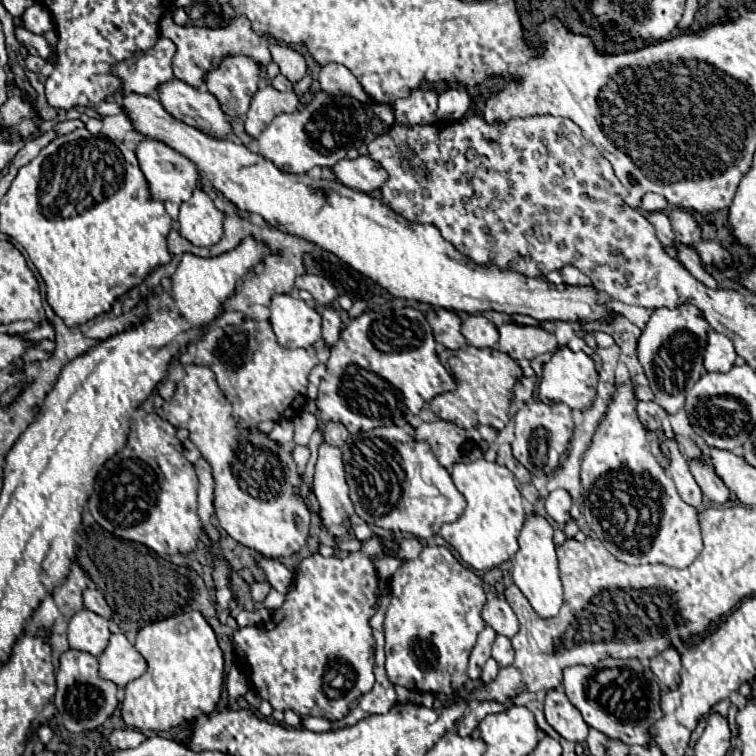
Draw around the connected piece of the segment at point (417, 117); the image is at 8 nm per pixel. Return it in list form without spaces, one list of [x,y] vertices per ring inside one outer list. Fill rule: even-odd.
[[[414,90],[408,98],[394,104],[396,124],[434,124],[438,94],[428,90]]]

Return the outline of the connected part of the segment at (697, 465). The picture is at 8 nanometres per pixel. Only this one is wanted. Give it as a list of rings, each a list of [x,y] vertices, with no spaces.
[[[688,462],[688,464],[704,496],[708,496],[716,504],[724,504],[730,500],[732,492],[724,486],[724,482],[720,482],[720,478],[716,478],[716,472],[710,466],[704,466],[702,462]]]

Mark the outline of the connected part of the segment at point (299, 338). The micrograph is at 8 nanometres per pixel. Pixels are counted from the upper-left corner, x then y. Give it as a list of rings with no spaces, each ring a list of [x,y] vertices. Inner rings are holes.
[[[274,296],[270,304],[270,324],[284,348],[310,348],[320,340],[320,314],[306,306],[302,298]]]

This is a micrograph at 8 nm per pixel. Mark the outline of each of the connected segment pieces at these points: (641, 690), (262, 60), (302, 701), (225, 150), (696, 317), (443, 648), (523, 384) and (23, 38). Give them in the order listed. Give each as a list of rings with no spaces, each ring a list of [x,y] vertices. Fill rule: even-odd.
[[[604,658],[596,666],[570,666],[564,670],[564,692],[570,698],[570,702],[580,710],[584,722],[600,732],[604,732],[608,738],[620,738],[624,744],[640,744],[646,746],[648,742],[648,728],[652,722],[662,718],[660,710],[660,690],[664,686],[658,682],[656,674],[642,666],[638,660],[620,660],[620,658]]]
[[[166,14],[160,20],[160,34],[170,38],[178,52],[174,56],[174,76],[178,80],[188,82],[194,88],[204,88],[206,82],[206,74],[210,70],[214,70],[228,54],[230,56],[248,56],[252,58],[256,64],[260,66],[268,66],[272,62],[270,50],[268,50],[268,40],[258,36],[252,28],[250,22],[246,18],[234,18],[228,26],[224,28],[200,28],[200,26],[176,26],[170,18],[170,14]]]
[[[372,536],[362,542],[362,548],[358,552],[350,552],[346,558],[324,558],[320,554],[312,554],[300,562],[300,570],[294,576],[294,586],[286,594],[286,602],[282,604],[282,618],[272,618],[276,626],[250,626],[240,628],[234,632],[234,648],[238,656],[244,658],[244,662],[250,668],[250,680],[260,694],[260,698],[268,700],[272,708],[276,710],[294,710],[298,716],[324,716],[330,720],[340,720],[344,716],[344,706],[350,708],[354,700],[358,700],[362,694],[366,694],[374,686],[374,636],[370,628],[370,618],[380,608],[378,600],[378,572],[374,566],[376,558],[384,558],[386,550],[398,550],[400,538],[378,538]],[[342,658],[350,662],[350,666],[356,670],[356,684],[354,688],[344,694],[340,700],[332,700],[322,690],[322,676],[326,670],[326,664]]]
[[[124,94],[122,96],[122,108],[126,110],[126,116],[130,118],[136,132],[140,132],[146,138],[160,140],[174,148],[176,152],[184,154],[188,160],[194,162],[200,174],[204,174],[216,190],[220,190],[238,210],[260,214],[268,224],[280,226],[280,230],[288,230],[300,238],[308,238],[316,246],[336,254],[340,260],[350,264],[360,274],[372,278],[380,286],[384,286],[392,296],[406,298],[406,300],[418,300],[432,306],[442,306],[446,310],[456,312],[468,312],[468,314],[480,314],[488,310],[504,312],[504,314],[526,314],[536,320],[566,320],[574,322],[578,320],[602,320],[608,322],[612,316],[612,310],[604,304],[598,304],[598,292],[596,288],[584,288],[584,286],[556,286],[550,284],[544,278],[528,278],[522,274],[516,274],[512,270],[496,270],[492,268],[480,268],[472,260],[464,258],[448,240],[440,236],[440,230],[436,226],[420,226],[412,222],[404,222],[400,214],[390,210],[390,206],[384,200],[372,198],[370,194],[356,192],[336,180],[312,180],[306,174],[286,174],[278,170],[272,162],[266,158],[260,158],[260,154],[250,152],[240,142],[234,142],[230,138],[212,138],[176,118],[172,118],[158,100],[152,96],[142,94]]]
[[[682,304],[678,308],[656,308],[638,338],[638,360],[644,366],[648,384],[654,392],[654,402],[660,404],[668,414],[676,414],[684,408],[684,394],[692,388],[704,374],[702,354],[708,336],[708,322],[702,312],[692,304]]]
[[[426,546],[422,554],[396,570],[390,582],[392,602],[386,610],[386,672],[392,684],[430,694],[458,692],[468,682],[468,658],[478,632],[486,626],[480,612],[486,602],[482,578],[460,564],[444,546]]]
[[[520,378],[514,388],[512,388],[512,404],[518,406],[518,404],[524,404],[528,398],[532,398],[534,394],[534,386],[536,386],[536,378]]]
[[[16,26],[16,38],[28,48],[28,52],[30,54],[38,54],[38,56],[42,56],[42,58],[48,58],[50,56],[50,46],[48,46],[48,42],[44,40],[44,36],[38,36],[38,34],[32,34],[32,32],[28,32],[26,28],[22,28],[22,26]]]

